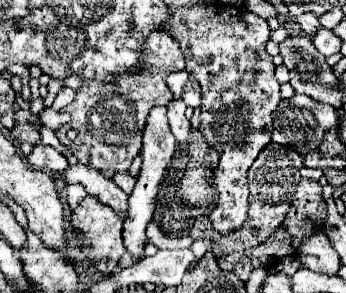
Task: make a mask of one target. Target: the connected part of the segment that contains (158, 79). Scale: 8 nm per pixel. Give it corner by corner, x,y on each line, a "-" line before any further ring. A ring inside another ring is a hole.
155,31
143,43
143,69
139,73
127,73
127,77
119,77
119,81
85,81
77,91
77,97
63,111
71,115
71,121
55,131
57,139
67,145
79,163
93,165
105,177
113,177
115,173
125,173
131,161
141,151
141,133
153,105
167,105
173,95
165,83
171,71
185,69
185,57
179,51
179,45
171,41
165,31
-
75,129
77,139
69,141
67,131

